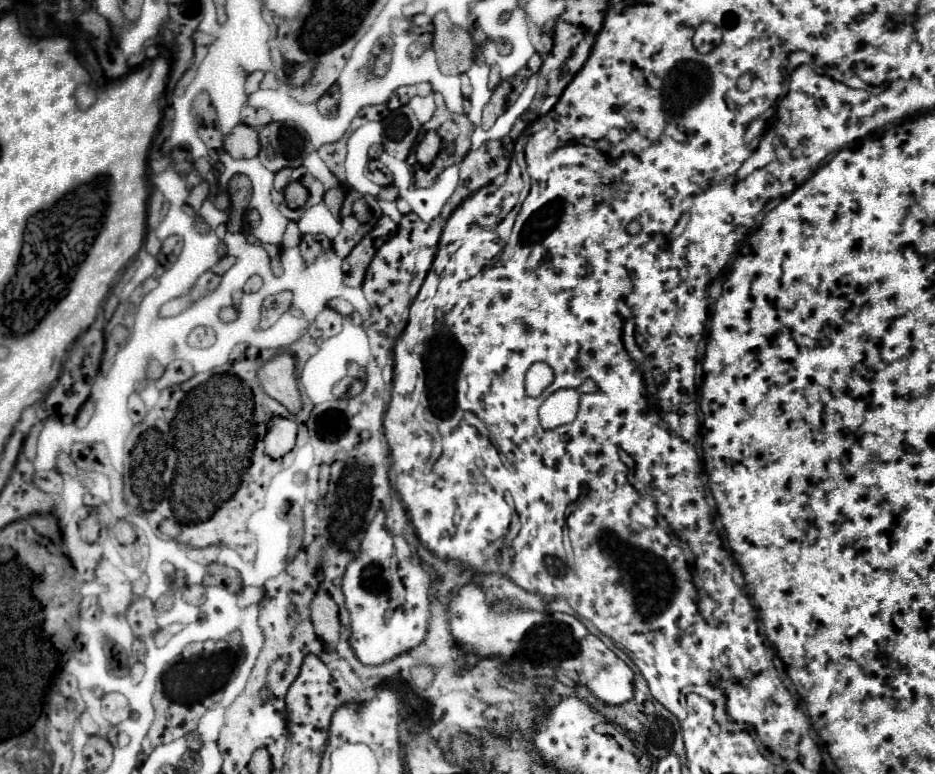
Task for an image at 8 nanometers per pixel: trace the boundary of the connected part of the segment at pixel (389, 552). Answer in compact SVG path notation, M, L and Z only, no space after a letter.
M379 509L361 541L359 555L349 563L343 577L345 605L351 613L349 643L361 663L387 663L425 639L429 625L429 599L435 593L433 581L435 579L427 565L413 559L405 541L403 551L399 549L395 535L385 527L385 511Z

